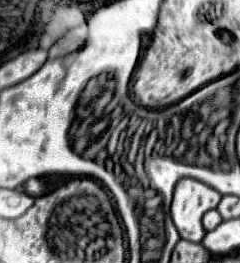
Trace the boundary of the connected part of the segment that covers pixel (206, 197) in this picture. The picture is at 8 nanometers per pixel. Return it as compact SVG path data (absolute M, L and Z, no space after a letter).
M184 177L174 187L174 197L170 205L170 217L182 239L200 243L206 235L202 227L202 215L216 209L222 195L198 179Z

